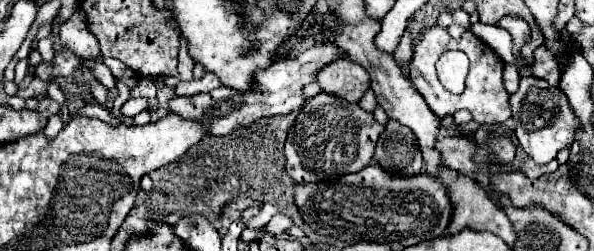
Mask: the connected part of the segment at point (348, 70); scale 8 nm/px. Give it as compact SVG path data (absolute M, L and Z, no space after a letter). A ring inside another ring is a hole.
M351 58L337 60L337 64L329 64L329 68L323 68L321 76L317 76L317 82L321 84L323 92L333 92L335 96L341 96L349 102L359 102L359 98L371 86L365 68L361 68Z

